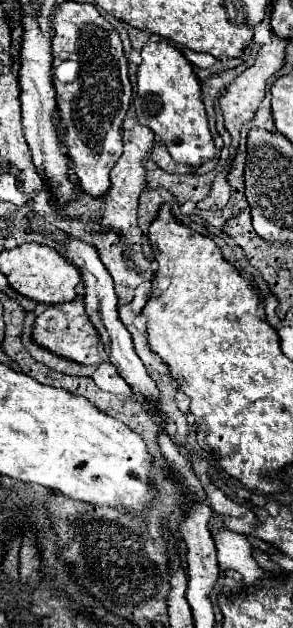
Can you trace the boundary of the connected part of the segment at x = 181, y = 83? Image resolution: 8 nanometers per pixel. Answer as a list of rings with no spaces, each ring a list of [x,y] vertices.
[[[166,40],[150,42],[140,52],[142,64],[138,66],[138,84],[134,110],[136,120],[146,124],[160,142],[168,148],[174,162],[190,164],[192,168],[210,162],[216,156],[216,144],[208,128],[208,118],[202,102],[200,80],[188,58]]]

